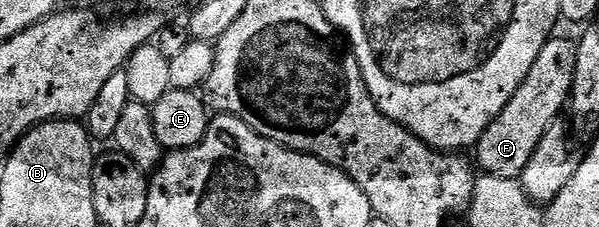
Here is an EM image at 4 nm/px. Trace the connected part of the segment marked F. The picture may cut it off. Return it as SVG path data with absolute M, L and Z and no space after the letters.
M550 39L528 77L518 91L506 103L506 107L486 127L486 131L474 146L474 161L489 177L519 178L528 168L532 156L542 143L548 129L557 124L556 116L569 104L576 67L576 45L568 41Z

